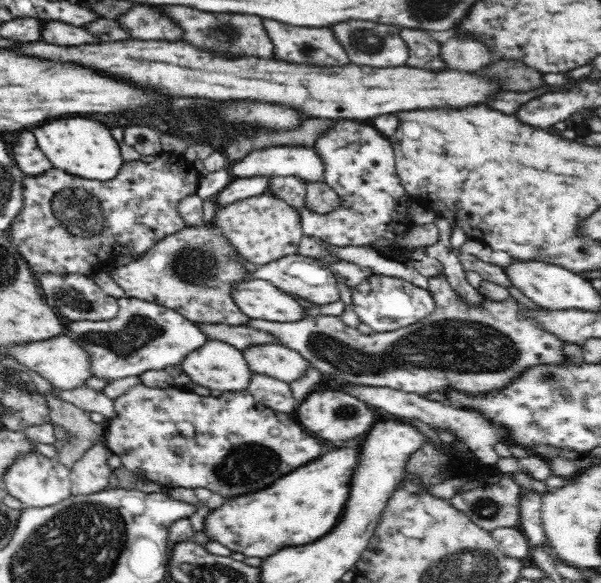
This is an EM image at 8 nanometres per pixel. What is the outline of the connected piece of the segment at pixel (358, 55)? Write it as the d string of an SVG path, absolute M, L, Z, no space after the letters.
M344 22L334 26L352 63L376 68L404 66L409 58L406 41L392 26L372 22Z

